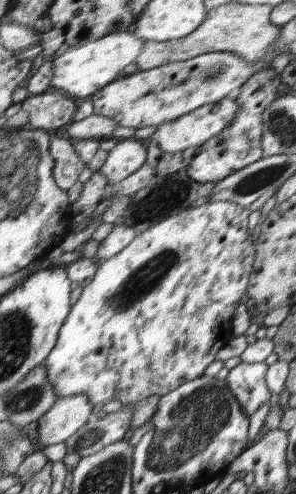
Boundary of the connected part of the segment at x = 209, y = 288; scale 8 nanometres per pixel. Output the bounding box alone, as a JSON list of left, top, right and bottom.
[45,200,255,406]

